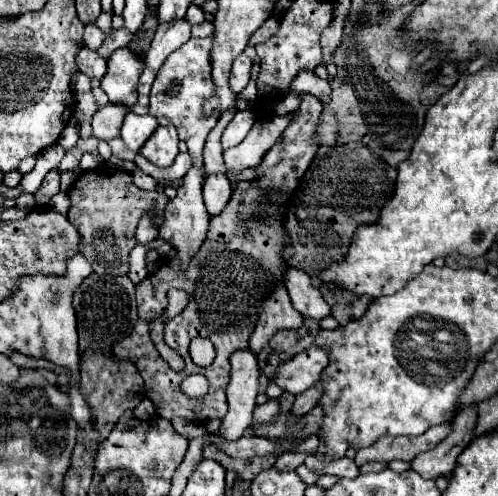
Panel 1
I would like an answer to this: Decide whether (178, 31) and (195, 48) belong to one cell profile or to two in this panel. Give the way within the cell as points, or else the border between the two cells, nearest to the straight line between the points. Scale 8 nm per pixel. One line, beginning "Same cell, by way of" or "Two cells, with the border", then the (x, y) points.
Two cells, with the border (149, 113), (150, 91), (156, 75), (159, 74), (160, 67), (163, 67), (168, 55), (182, 47), (191, 38)

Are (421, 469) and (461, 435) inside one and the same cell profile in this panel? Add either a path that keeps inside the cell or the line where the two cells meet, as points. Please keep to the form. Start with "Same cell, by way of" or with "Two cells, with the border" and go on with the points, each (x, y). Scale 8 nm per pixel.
Same cell, by way of (437, 454)

